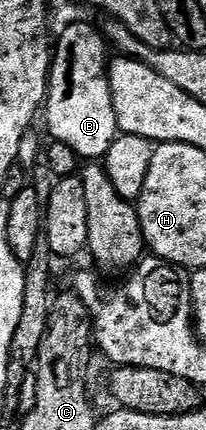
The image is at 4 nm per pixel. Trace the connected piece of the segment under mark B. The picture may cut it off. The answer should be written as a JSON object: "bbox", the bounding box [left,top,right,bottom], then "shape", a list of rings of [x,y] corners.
{"bbox":[44,22,120,160],"shape":[[[74,22],[62,35],[57,35],[56,45],[52,50],[50,64],[50,80],[44,103],[44,118],[46,114],[46,126],[50,129],[50,138],[56,142],[68,144],[77,152],[82,160],[102,160],[112,148],[115,138],[120,131],[116,112],[112,108],[112,92],[110,91],[110,75],[108,73],[108,43],[103,31],[86,22]]]}

